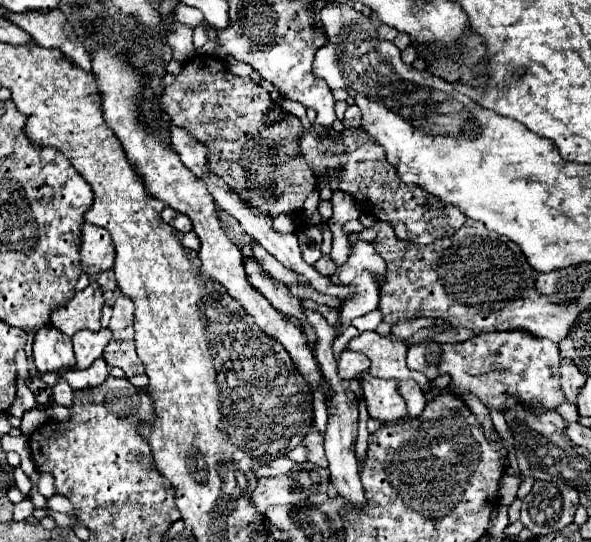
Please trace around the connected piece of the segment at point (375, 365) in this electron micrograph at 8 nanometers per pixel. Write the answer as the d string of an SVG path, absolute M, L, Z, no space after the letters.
M362 332L360 336L352 338L348 348L362 352L370 358L370 374L376 378L396 378L396 380L416 380L422 388L426 400L434 400L434 388L432 382L416 370L410 370L406 366L406 352L408 346L402 342L392 342L390 338L382 338L376 332Z

